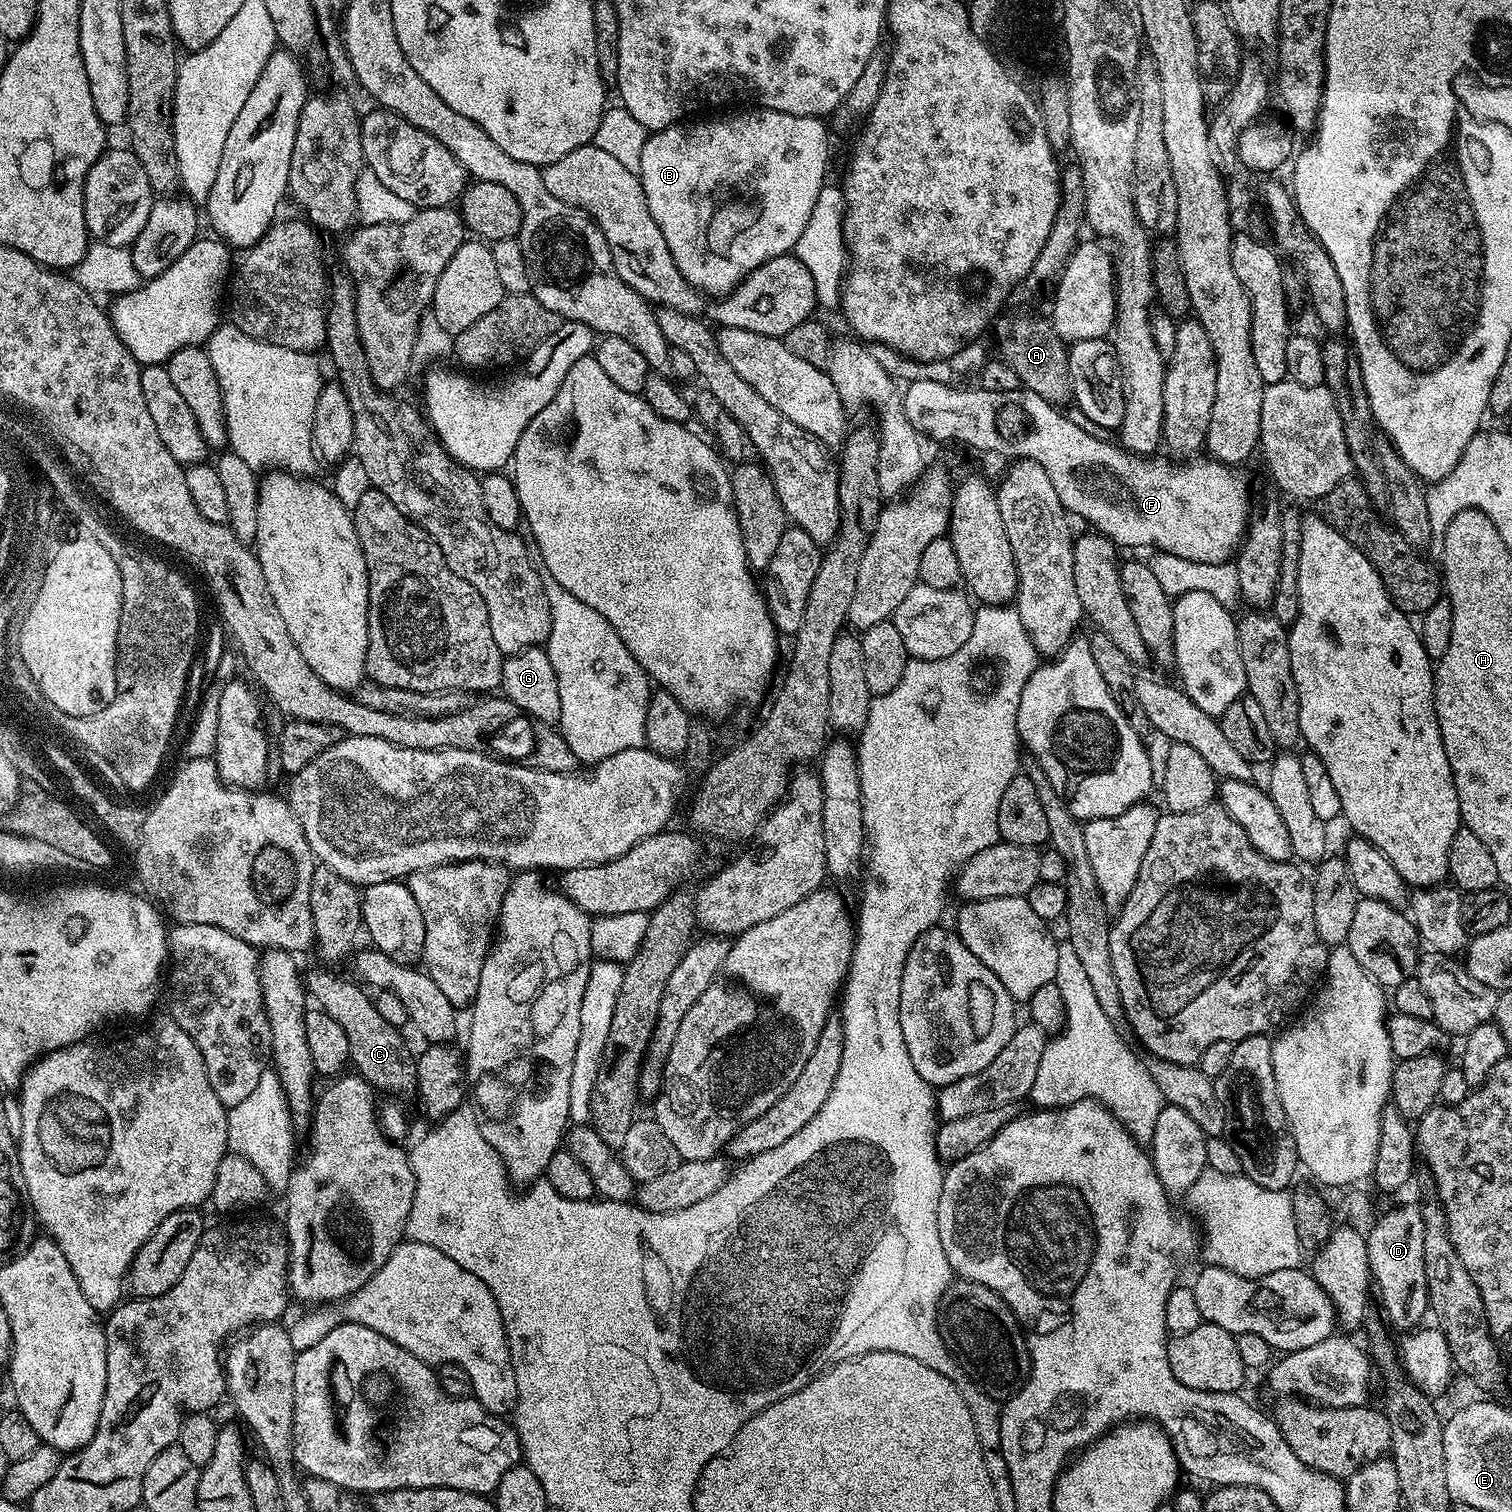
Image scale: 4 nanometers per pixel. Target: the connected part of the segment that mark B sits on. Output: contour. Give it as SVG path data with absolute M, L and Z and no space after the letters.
M759 106L745 108L748 108L745 112L736 112L733 116L722 117L721 120L671 124L669 128L651 133L646 146L642 146L642 166L638 175L648 199L650 214L654 214L654 222L658 222L662 238L666 238L666 246L670 246L670 254L674 254L674 266L682 270L682 278L686 278L688 284L694 285L702 294L712 298L727 296L729 292L733 292L750 273L758 270L758 266L770 262L770 258L789 255L810 221L819 192L826 185L824 175L828 172L828 132L824 129L825 121L821 117L795 116Z

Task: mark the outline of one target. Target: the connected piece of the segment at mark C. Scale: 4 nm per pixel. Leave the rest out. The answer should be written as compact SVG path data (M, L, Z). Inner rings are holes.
M321 969L305 975L305 991L330 1018L342 1026L350 1047L349 1061L355 1066L353 1069L357 1075L377 1091L413 1095L417 1084L416 1060L399 1033L399 1027L379 1014L373 997L359 983L338 976L331 969Z

